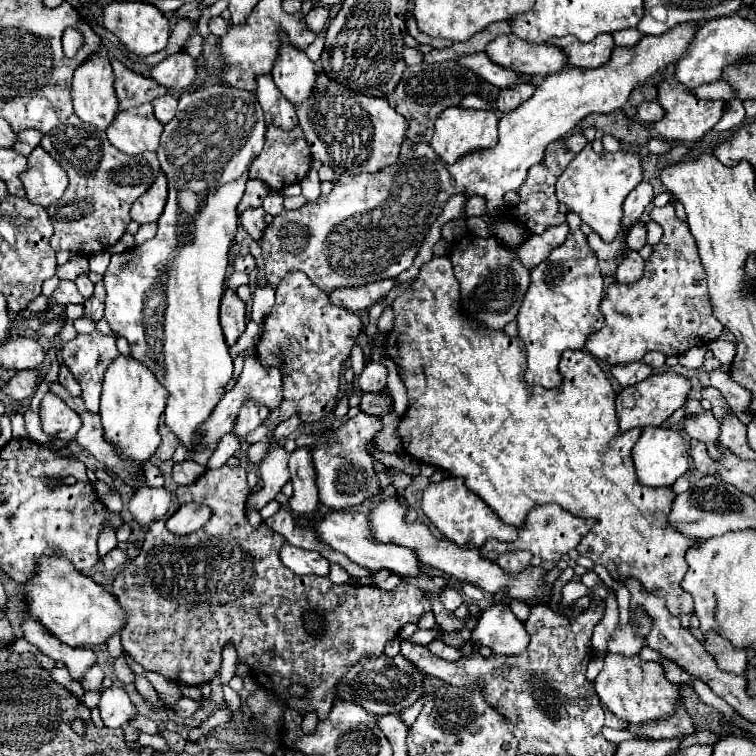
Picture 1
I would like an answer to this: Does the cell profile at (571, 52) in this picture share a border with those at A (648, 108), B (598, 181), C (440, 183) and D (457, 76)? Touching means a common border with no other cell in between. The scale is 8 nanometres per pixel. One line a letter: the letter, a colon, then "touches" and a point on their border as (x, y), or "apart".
A: apart
B: apart
C: touches (593, 68)
D: apart

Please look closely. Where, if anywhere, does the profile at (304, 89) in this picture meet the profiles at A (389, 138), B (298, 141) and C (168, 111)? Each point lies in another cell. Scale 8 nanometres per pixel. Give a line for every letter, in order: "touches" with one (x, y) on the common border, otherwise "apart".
A: touches (312, 88)
B: apart
C: apart

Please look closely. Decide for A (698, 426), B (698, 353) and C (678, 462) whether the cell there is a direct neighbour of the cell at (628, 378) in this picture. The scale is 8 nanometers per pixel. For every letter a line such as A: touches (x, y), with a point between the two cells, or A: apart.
A: apart
B: apart
C: apart

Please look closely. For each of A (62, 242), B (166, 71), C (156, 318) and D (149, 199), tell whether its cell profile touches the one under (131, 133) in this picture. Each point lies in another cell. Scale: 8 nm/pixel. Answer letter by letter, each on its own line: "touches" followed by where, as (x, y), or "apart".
A: touches (120, 149)
B: apart
C: touches (160, 138)
D: apart

